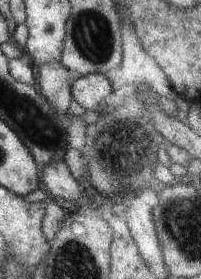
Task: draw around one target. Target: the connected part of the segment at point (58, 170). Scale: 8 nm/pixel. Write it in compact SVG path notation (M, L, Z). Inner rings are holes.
M61 159L44 164L42 182L42 188L49 196L59 196L79 206L77 200L82 196L81 190L79 190L76 178L73 178L71 171Z

